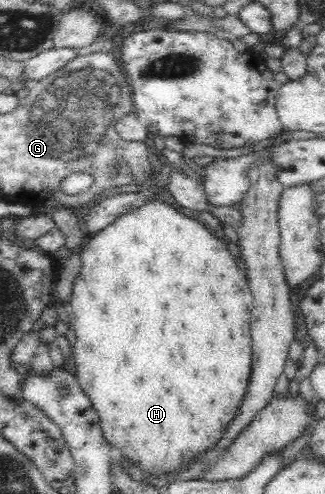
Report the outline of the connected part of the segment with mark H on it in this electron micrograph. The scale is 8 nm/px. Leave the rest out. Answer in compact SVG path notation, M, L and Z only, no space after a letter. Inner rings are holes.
M160 197L148 199L144 204L116 218L114 222L108 223L96 232L93 238L85 241L85 247L79 252L79 256L80 274L74 280L72 300L68 307L70 327L77 337L72 348L76 360L76 378L100 418L104 439L110 446L139 466L146 475L175 477L182 469L189 467L190 462L196 457L203 455L206 449L213 447L227 425L240 412L240 403L250 378L253 354L250 332L253 295L245 276L246 272L238 258L226 249L220 234L179 212L173 202L168 204Z

